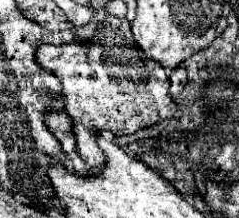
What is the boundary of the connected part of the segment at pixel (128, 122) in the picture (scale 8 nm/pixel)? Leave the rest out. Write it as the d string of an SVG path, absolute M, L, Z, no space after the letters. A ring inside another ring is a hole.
M127 19L105 21L91 43L81 45L77 41L69 45L39 45L37 61L41 67L55 73L63 83L65 113L73 119L73 133L81 159L89 167L103 167L105 157L97 145L97 137L103 131L117 137L135 135L141 129L153 127L163 119L179 119L181 111L169 97L169 79L165 69L135 51L135 39ZM139 61L139 63L131 63Z

